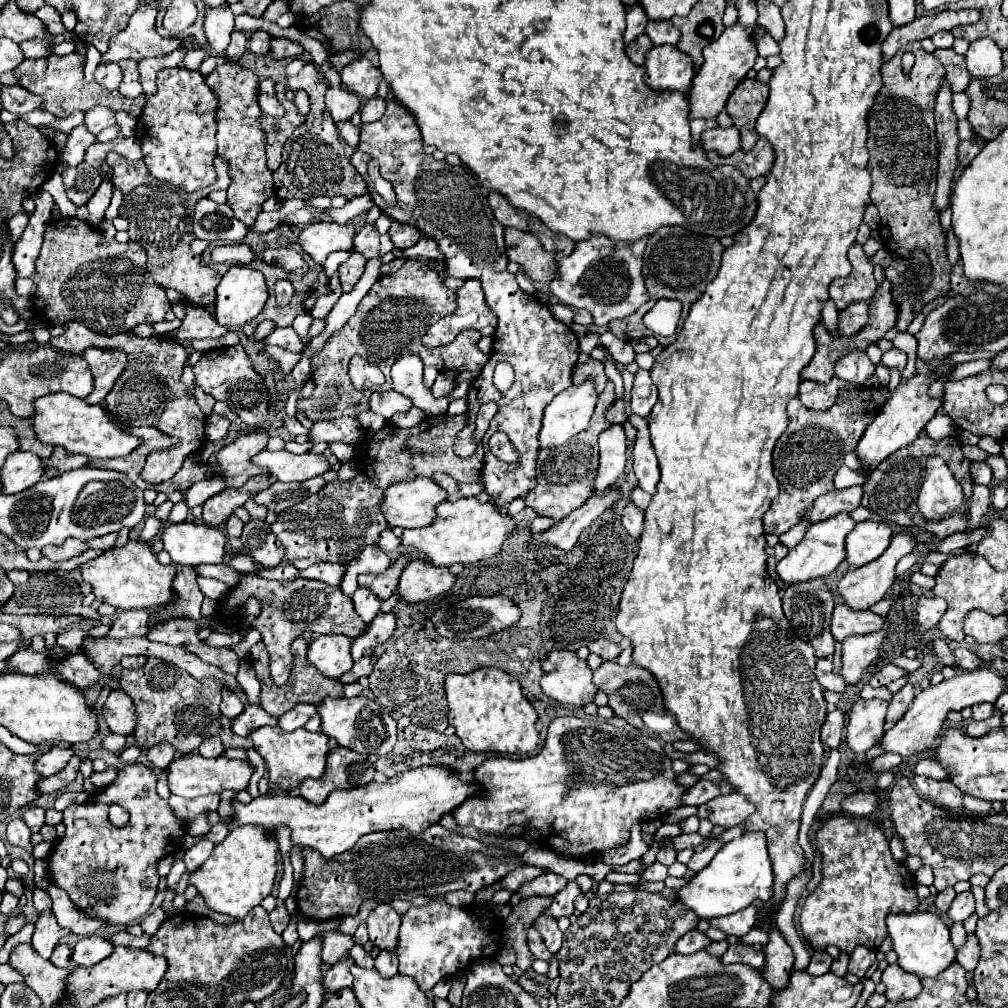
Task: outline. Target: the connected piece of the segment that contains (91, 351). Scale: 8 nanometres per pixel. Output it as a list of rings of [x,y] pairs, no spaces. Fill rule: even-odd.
[[[88,348],[82,358],[88,362],[92,376],[94,376],[94,392],[86,398],[88,404],[102,402],[108,392],[114,388],[114,382],[118,380],[120,372],[124,372],[128,356],[124,350],[100,350],[100,348]]]

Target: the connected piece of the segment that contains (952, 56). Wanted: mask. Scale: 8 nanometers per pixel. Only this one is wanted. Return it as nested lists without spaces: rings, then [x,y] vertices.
[[[936,50],[934,56],[944,64],[946,80],[952,84],[952,92],[964,92],[970,84],[964,56],[958,56],[954,50]]]

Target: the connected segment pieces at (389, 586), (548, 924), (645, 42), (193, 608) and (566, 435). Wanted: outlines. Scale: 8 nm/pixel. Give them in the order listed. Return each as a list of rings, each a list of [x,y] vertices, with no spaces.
[[[400,554],[400,556],[394,560],[392,568],[388,568],[388,570],[382,572],[382,574],[376,574],[376,576],[372,576],[372,574],[362,574],[362,576],[358,578],[358,584],[360,584],[360,586],[368,586],[380,600],[386,600],[386,598],[390,598],[392,594],[396,594],[396,582],[398,582],[398,578],[400,578],[402,568],[404,568],[408,562],[410,562],[410,554]]]
[[[540,914],[536,920],[534,920],[534,928],[540,932],[546,948],[556,954],[560,950],[560,944],[562,944],[562,930],[558,928],[558,920],[552,920],[552,916],[544,916]]]
[[[640,34],[640,36],[636,36],[636,40],[632,40],[632,42],[626,46],[626,52],[628,52],[628,58],[630,58],[634,64],[642,66],[642,64],[644,64],[644,54],[646,54],[650,48],[652,48],[652,40],[648,40],[646,34]]]
[[[176,566],[178,574],[176,574],[176,580],[174,580],[174,588],[176,588],[176,594],[180,596],[178,602],[172,602],[170,608],[162,608],[158,614],[150,616],[150,628],[156,624],[156,622],[162,622],[162,620],[168,620],[168,618],[192,618],[194,622],[198,622],[202,628],[208,624],[208,618],[202,618],[200,616],[200,604],[204,600],[200,588],[198,588],[198,570],[196,568],[188,568],[188,566]]]
[[[592,380],[556,394],[544,410],[540,448],[556,448],[588,428],[598,394]]]

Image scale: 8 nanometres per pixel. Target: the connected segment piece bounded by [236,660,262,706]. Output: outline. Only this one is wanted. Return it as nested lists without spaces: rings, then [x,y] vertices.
[[[244,660],[244,662],[240,664],[240,670],[238,670],[236,680],[238,680],[238,684],[244,688],[244,692],[246,692],[246,696],[248,696],[248,702],[260,706],[260,704],[262,704],[262,702],[260,702],[260,682],[258,682],[258,678],[256,678],[254,668],[252,668],[250,662]]]

